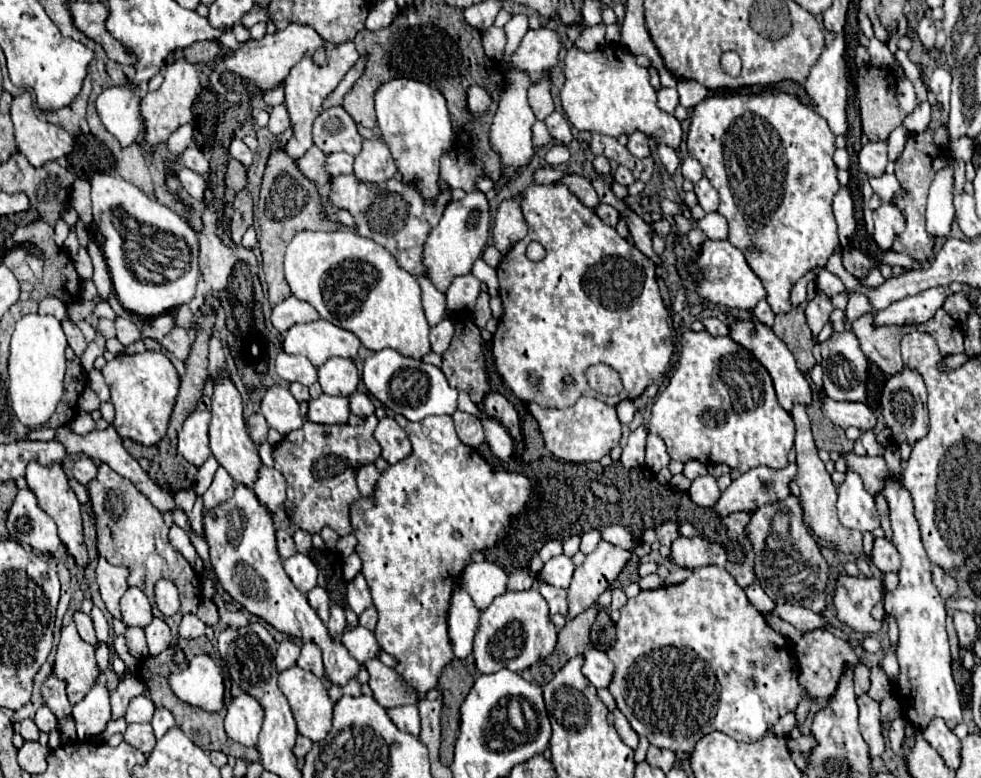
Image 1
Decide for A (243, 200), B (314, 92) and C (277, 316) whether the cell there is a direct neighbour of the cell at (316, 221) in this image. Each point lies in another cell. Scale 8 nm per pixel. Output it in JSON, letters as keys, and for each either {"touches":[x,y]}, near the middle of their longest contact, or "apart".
{"A":{"touches":[255,216]},"B":{"touches":[290,155]},"C":{"touches":[282,300]}}

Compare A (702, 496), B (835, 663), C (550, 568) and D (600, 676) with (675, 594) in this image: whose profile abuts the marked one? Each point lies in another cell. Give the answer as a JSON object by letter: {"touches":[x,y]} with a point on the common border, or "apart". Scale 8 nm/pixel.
{"A":"apart","B":{"touches":[798,677]},"C":"apart","D":{"touches":[614,667]}}

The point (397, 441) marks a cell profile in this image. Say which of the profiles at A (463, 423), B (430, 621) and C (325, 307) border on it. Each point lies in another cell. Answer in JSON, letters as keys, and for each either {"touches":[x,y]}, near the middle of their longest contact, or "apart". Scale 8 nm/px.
{"A":"apart","B":{"touches":[408,438]},"C":"apart"}

